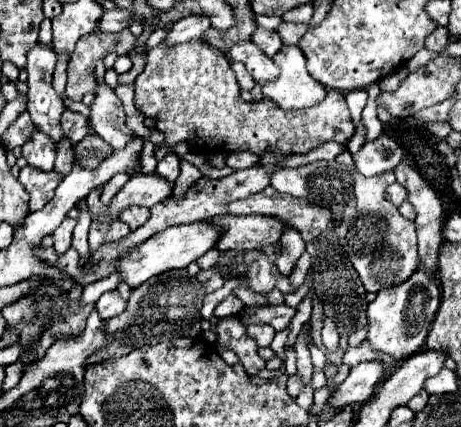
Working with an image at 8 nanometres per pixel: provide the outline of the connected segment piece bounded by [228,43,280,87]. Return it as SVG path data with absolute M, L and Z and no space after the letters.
M254 43L234 45L234 49L228 51L228 59L242 61L248 73L254 77L254 81L262 87L280 75L280 69L276 69L274 61L268 55L264 55Z

